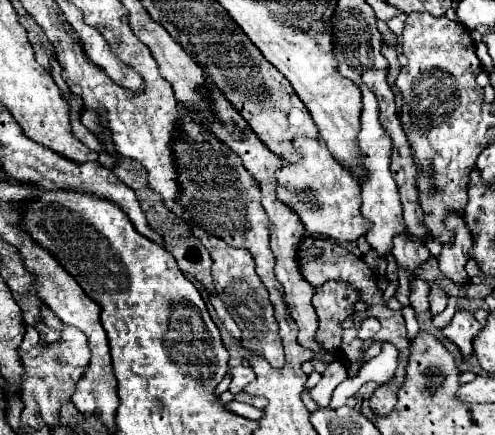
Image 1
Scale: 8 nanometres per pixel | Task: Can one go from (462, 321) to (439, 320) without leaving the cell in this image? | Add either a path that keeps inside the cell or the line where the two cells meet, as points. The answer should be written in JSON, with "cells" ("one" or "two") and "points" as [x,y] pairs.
{"cells":"two","points":[[442,328],[448,325],[448,323],[452,320],[453,314],[455,314],[455,312],[457,311]]}

